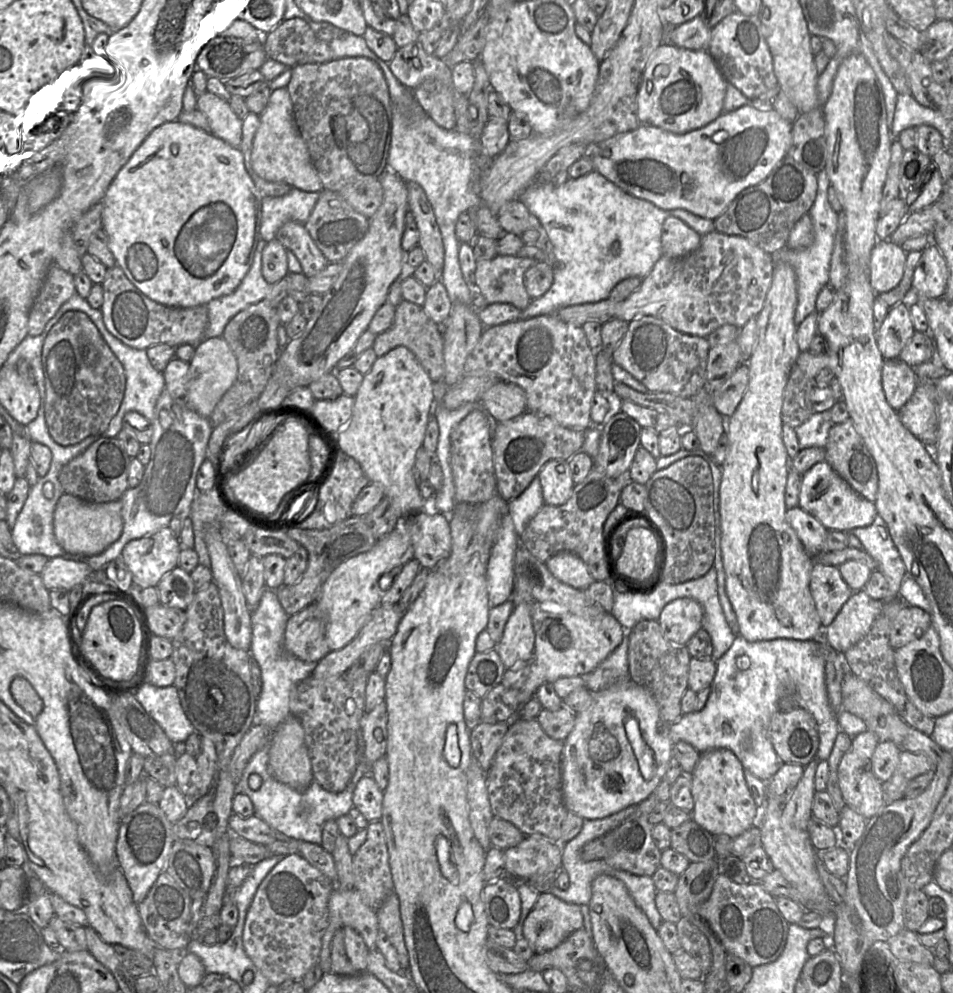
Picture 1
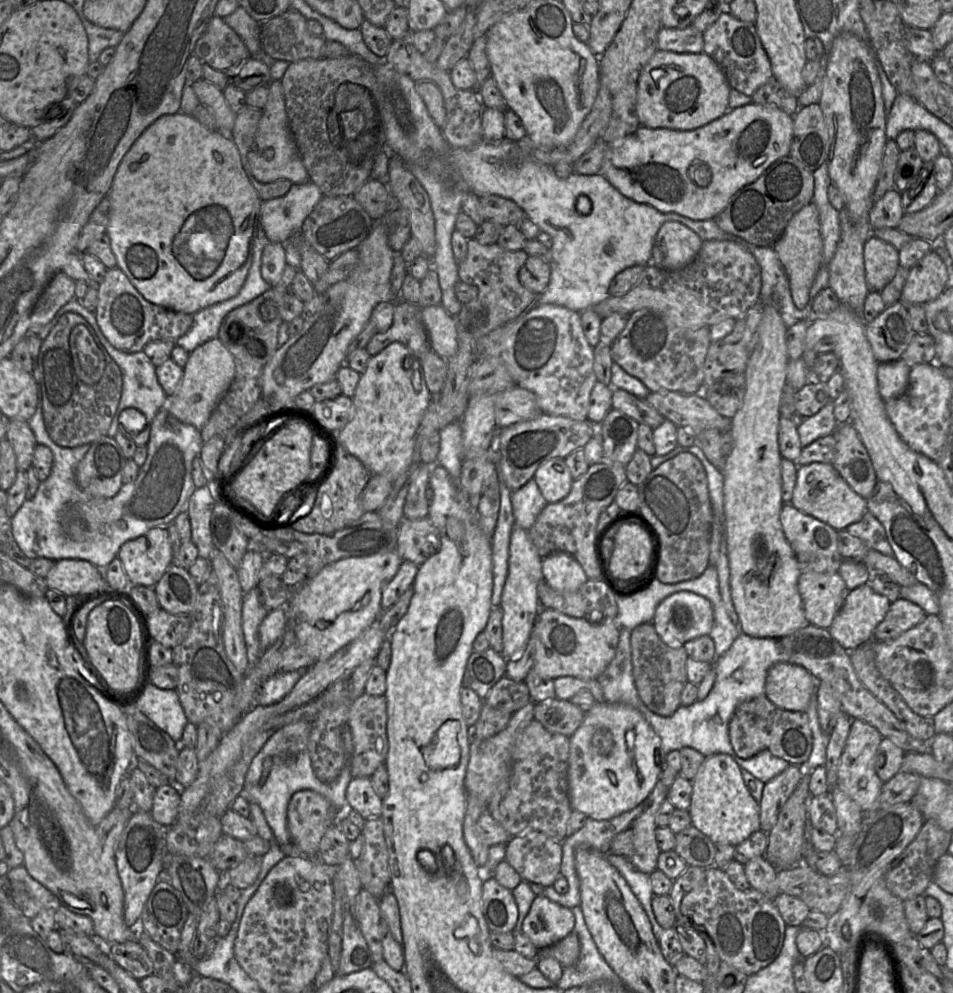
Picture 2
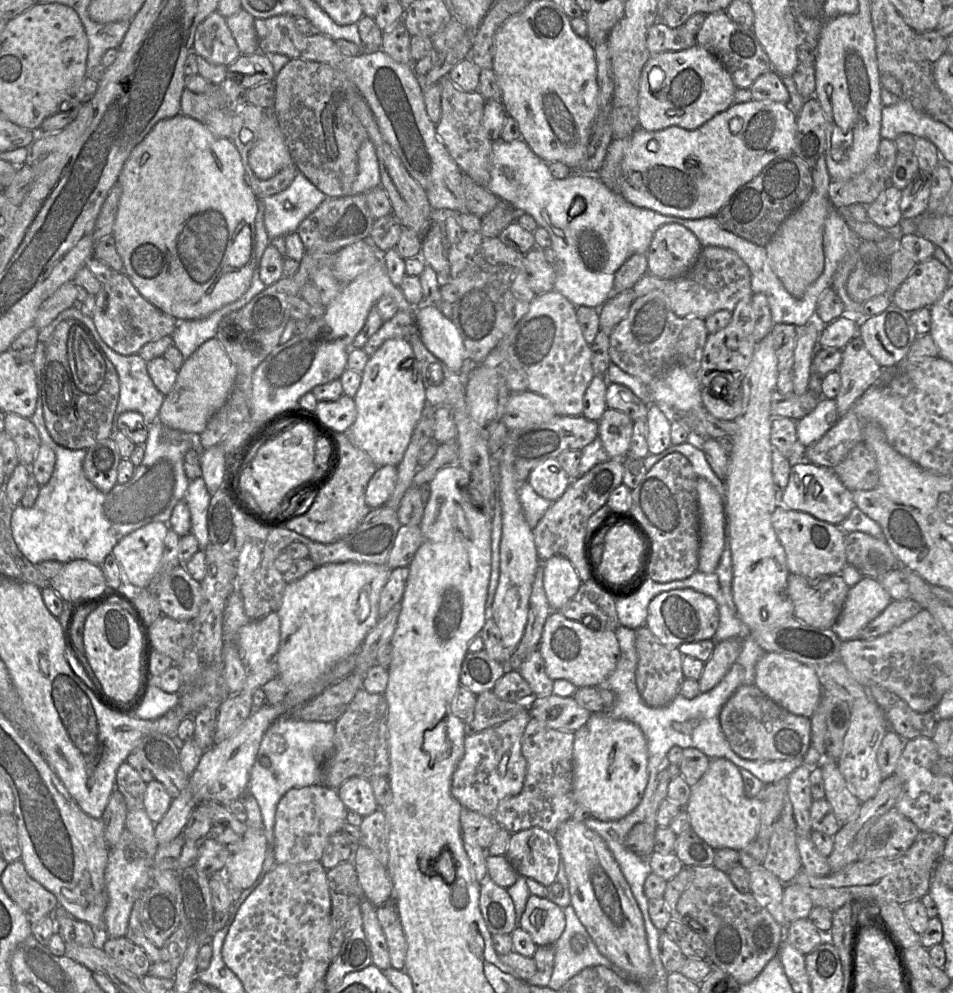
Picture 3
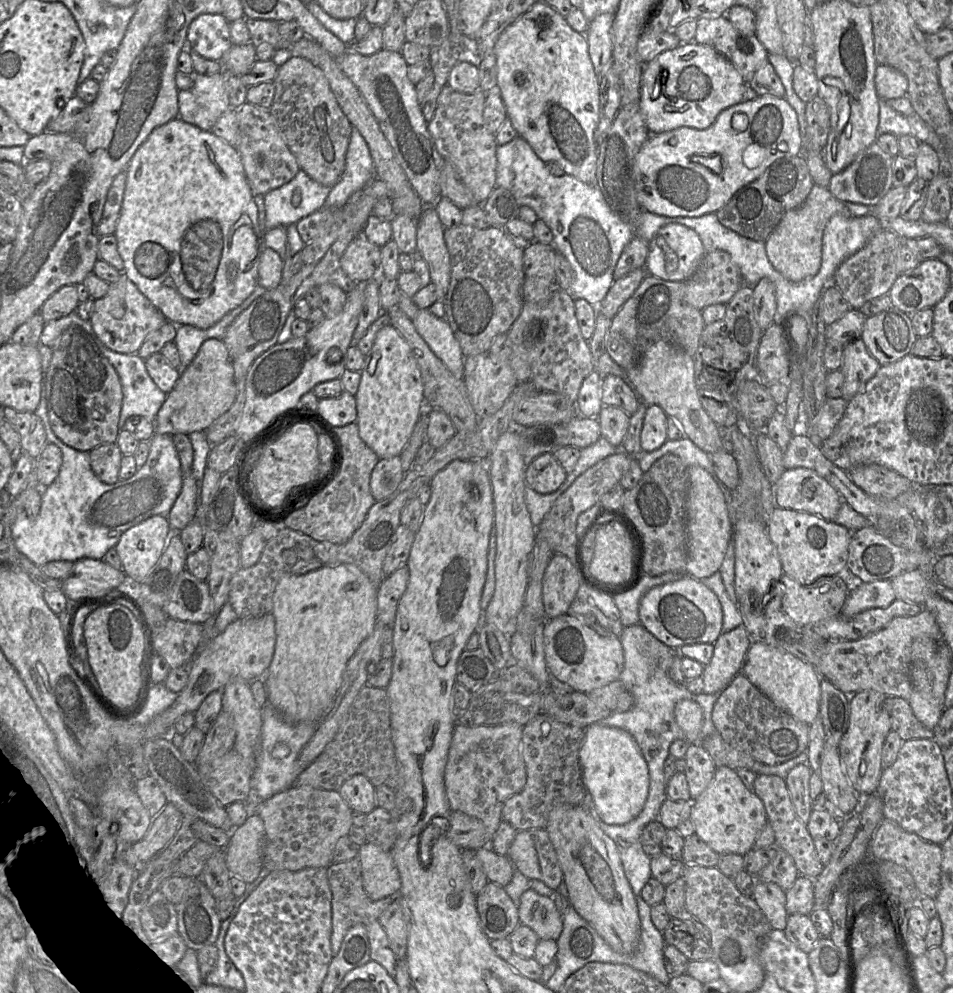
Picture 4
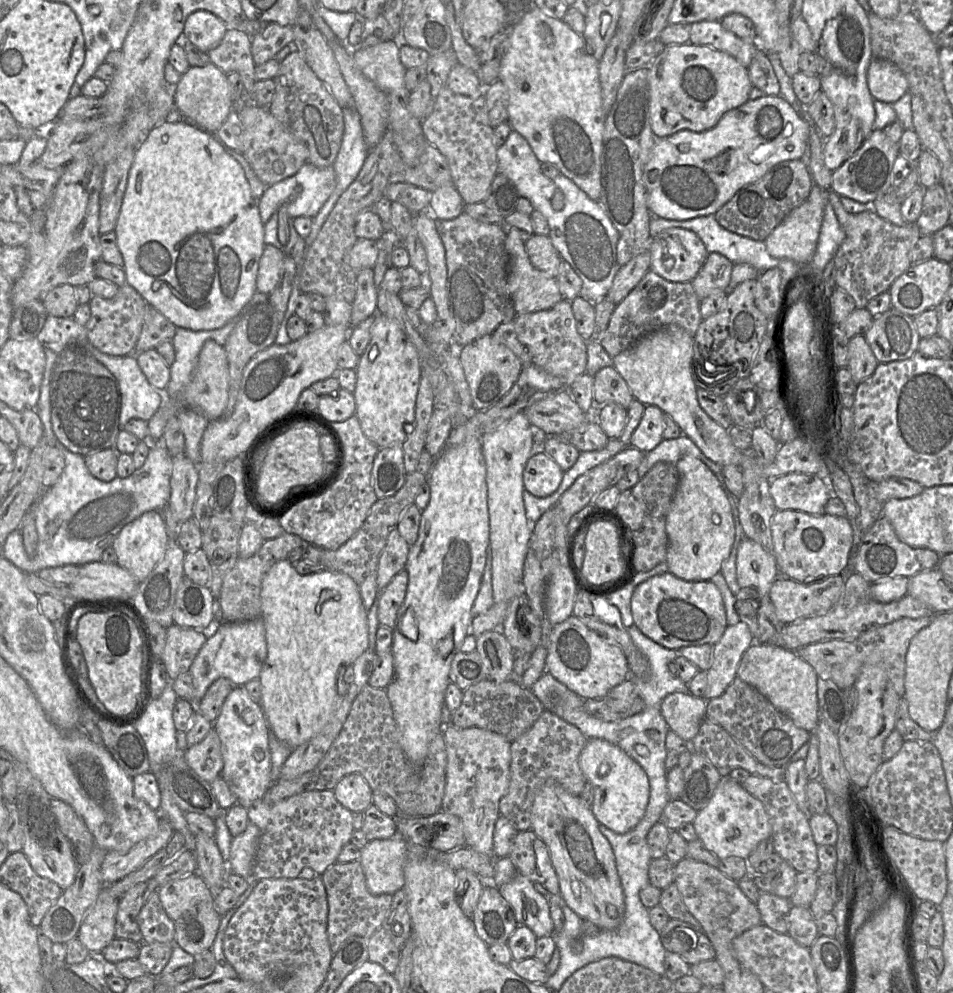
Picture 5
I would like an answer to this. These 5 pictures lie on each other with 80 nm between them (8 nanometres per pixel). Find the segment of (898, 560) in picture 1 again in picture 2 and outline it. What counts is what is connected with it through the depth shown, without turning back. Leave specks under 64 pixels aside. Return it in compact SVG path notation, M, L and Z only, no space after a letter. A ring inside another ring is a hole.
M866 512L858 522L850 524L846 531L861 539L870 550L885 556L894 555L883 525L871 513Z

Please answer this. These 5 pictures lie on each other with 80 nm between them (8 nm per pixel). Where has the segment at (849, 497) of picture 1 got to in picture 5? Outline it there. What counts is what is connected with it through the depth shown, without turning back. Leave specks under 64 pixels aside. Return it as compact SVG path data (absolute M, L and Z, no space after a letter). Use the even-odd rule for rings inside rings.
M791 472L771 480L770 494L777 510L821 515L825 513L825 505L833 492L827 480L802 472Z

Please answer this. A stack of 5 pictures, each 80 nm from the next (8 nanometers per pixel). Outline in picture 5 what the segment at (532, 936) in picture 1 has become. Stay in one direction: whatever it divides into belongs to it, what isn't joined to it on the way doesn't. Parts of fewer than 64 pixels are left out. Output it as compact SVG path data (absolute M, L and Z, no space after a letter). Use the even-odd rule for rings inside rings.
M517 872L510 882L498 889L512 907L518 926L527 926L537 938L554 937L548 900L535 889L532 881Z

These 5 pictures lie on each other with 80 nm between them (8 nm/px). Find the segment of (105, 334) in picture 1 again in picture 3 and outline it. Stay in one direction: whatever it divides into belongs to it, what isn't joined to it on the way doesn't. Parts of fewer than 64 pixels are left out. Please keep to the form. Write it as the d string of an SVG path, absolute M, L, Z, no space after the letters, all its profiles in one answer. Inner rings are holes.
M78 304L62 311L52 321L52 323L40 329L39 341L46 343L53 334L56 327L59 325L59 323L67 319L77 319L81 321L87 328L89 328L89 331L91 332L94 340L102 348L103 352L111 360L117 370L120 383L120 396L116 412L114 414L114 433L118 431L117 424L119 416L126 411L136 411L141 413L144 417L145 422L150 427L152 423L158 420L159 411L166 396L162 394L153 383L153 380L151 379L147 370L147 362L138 353L132 355L122 355L111 349L98 333L93 318L83 314Z

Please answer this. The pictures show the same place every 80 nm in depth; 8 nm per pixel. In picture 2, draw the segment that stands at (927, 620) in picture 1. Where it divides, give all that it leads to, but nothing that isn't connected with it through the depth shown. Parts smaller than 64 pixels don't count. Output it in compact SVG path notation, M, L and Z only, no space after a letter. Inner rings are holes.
M899 597L891 601L884 619L873 633L876 641L891 641L923 622L926 612L917 604Z

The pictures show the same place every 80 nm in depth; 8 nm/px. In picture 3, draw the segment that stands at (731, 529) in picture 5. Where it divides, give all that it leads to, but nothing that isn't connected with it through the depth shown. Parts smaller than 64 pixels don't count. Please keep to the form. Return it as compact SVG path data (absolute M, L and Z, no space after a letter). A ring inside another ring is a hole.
M706 479L697 480L699 507L699 564L698 571L714 573L725 546L726 516L723 498Z

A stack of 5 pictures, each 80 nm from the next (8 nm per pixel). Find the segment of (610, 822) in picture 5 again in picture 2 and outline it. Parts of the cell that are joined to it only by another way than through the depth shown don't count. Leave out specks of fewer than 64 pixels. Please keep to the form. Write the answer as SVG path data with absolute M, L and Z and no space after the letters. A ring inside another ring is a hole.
M596 702L570 736L569 796L573 810L595 820L630 811L653 791L664 769L661 738L643 714L623 703Z

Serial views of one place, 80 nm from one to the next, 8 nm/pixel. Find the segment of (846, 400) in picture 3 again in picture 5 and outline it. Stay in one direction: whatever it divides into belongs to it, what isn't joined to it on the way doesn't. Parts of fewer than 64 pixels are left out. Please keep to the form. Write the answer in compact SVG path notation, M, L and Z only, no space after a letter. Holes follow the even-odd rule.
M856 335L849 340L848 369L854 382L858 385L870 377L879 362L864 335Z

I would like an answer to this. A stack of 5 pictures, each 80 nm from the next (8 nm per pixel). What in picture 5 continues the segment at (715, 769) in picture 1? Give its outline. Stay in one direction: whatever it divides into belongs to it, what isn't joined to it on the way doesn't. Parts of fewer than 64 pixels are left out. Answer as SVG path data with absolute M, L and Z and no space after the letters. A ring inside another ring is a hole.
M729 775L721 778L709 803L698 811L692 824L698 839L719 859L731 856L747 859L761 841L772 836L772 827L762 802Z

